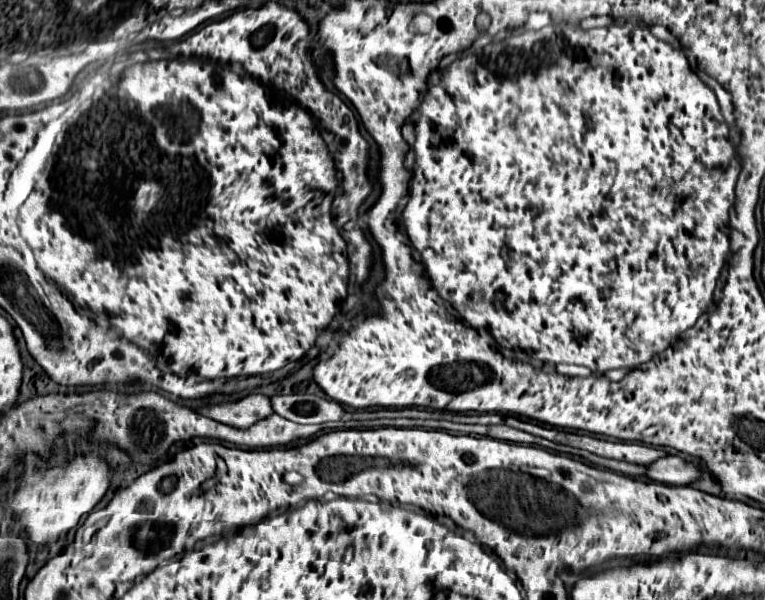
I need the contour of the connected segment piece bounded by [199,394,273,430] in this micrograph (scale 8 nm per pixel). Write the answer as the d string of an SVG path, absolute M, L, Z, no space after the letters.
M251 394L251 396L245 396L237 402L209 406L209 408L203 408L199 412L217 420L217 422L221 422L221 424L227 424L231 428L245 430L245 428L253 426L255 422L271 416L273 406L271 406L271 400L267 396Z

